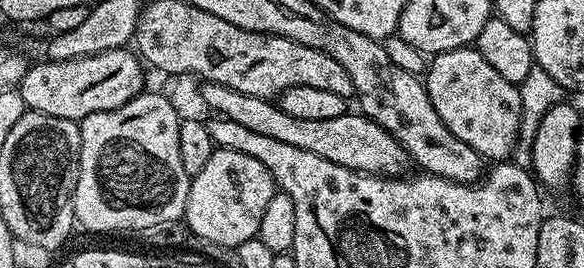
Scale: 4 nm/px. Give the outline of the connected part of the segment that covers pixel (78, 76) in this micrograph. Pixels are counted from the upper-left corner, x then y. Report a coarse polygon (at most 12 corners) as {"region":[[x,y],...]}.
{"region":[[129,48],[30,65],[30,110],[80,120],[146,89]]}

